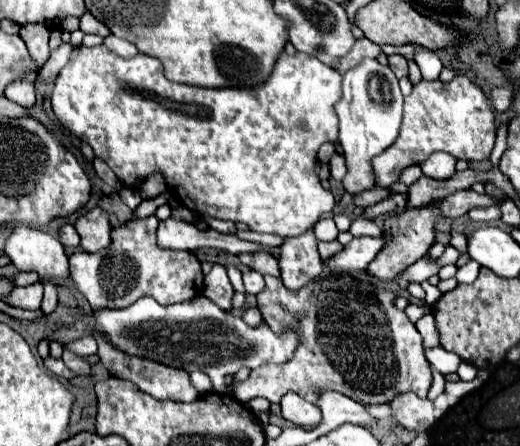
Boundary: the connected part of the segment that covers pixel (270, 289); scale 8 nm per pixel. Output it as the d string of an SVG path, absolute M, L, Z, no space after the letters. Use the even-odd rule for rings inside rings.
M264 275L264 281L266 281L264 291L260 291L260 293L256 295L256 297L258 297L258 309L262 311L264 321L270 325L270 329L272 329L276 335L282 335L286 329L294 329L294 333L298 335L298 347L296 347L292 359L290 359L288 363L282 363L282 365L264 363L264 365L260 365L258 369L254 369L246 381L234 381L232 387L234 387L234 395L236 395L238 401L246 403L246 401L250 401L250 399L254 399L254 397L264 397L264 399L268 399L270 403L280 403L280 399L282 399L288 391L294 391L294 393L302 395L306 401L316 403L316 399L318 399L318 395L320 395L318 391L330 391L330 389L332 389L332 391L340 391L342 395L346 395L346 397L350 397L350 399L354 399L354 401L360 401L360 403L364 403L364 405L380 405L380 403L392 401L396 395L406 393L406 391L414 391L418 397L426 397L426 395L428 395L428 389L430 389L430 385L432 385L432 375L430 375L428 361L424 359L422 339L420 339L420 333L416 331L414 323L406 317L406 313L394 305L394 301L396 301L396 293L394 293L394 291L386 289L384 285L374 285L374 283L370 283L370 281L354 279L354 277L350 277L350 275L320 275L320 277L312 279L312 281L308 281L308 285L304 285L304 287L298 289L298 291L286 289L280 277ZM316 285L320 285L320 291L314 291Z

